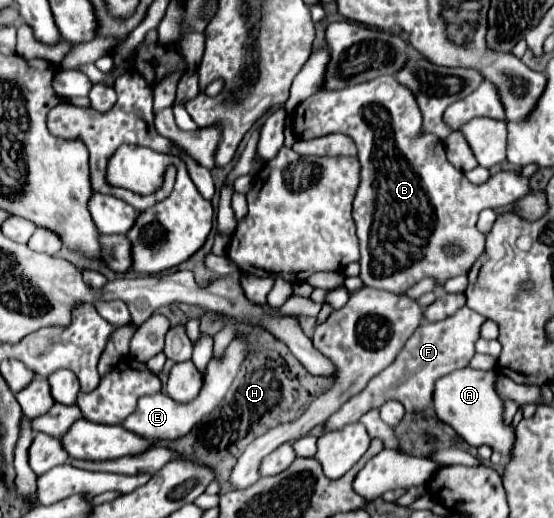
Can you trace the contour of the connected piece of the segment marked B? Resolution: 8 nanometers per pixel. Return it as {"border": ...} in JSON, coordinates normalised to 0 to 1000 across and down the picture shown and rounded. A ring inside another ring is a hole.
{"border":[[[681,149],[652,164],[623,168],[616,176],[579,176],[561,183],[532,210],[532,261],[540,268],[579,264],[583,257],[623,257],[648,288],[652,311],[652,357],[637,388],[637,423],[644,431],[644,458],[652,469],[652,542],[662,554],[691,558],[713,569],[727,569],[753,542],[778,535],[789,550],[803,550],[807,539],[839,531],[875,485],[875,458],[861,446],[857,423],[868,403],[908,403],[919,392],[955,373],[955,346],[940,334],[904,330],[883,342],[872,357],[854,357],[839,338],[821,326],[807,303],[800,272],[785,261],[756,261],[760,214],[745,180],[727,168],[713,149]],[[803,473],[832,473],[836,485],[821,496],[803,492]]]}

